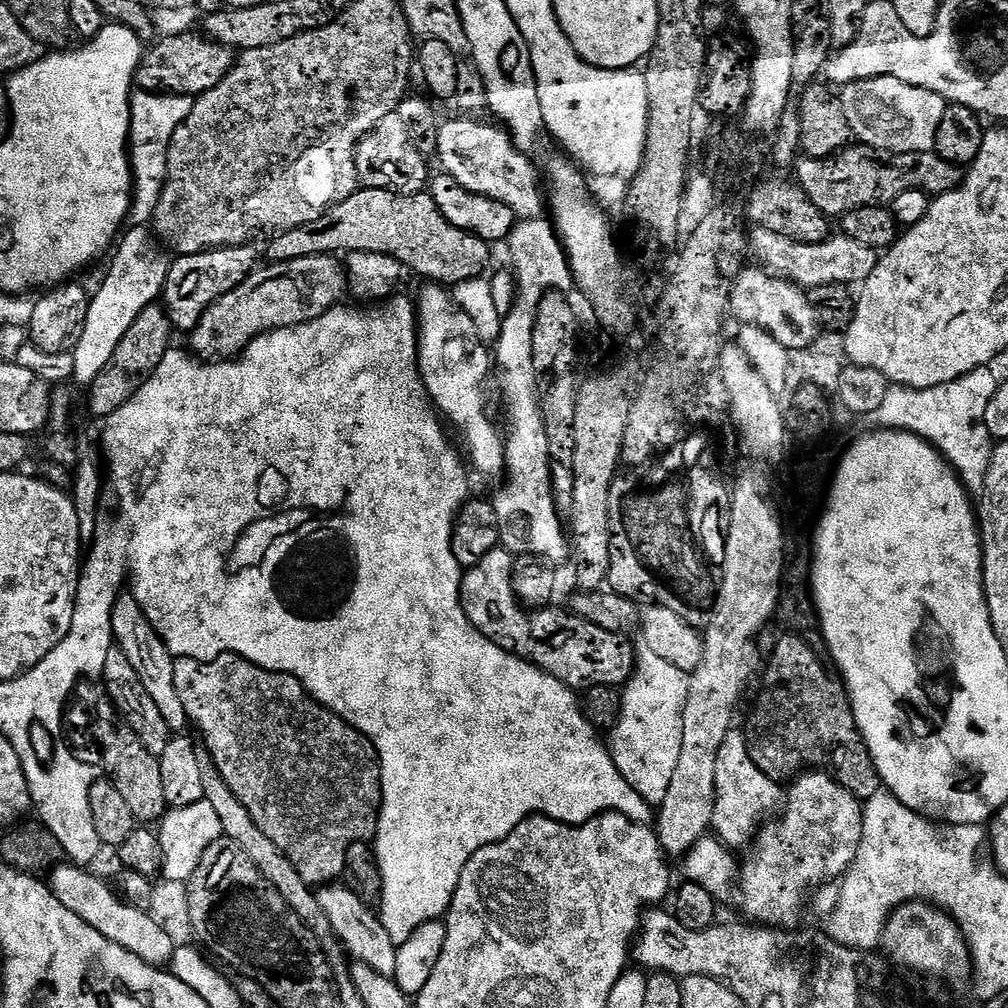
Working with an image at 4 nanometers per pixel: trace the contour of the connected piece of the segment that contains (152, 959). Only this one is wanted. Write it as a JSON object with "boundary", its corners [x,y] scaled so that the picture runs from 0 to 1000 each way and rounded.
{"boundary":[[[58,859],[52,863],[50,880],[58,895],[65,899],[65,903],[77,907],[81,915],[93,919],[93,923],[100,925],[109,935],[129,942],[129,946],[141,950],[146,956],[167,958],[172,955],[177,944],[177,937],[155,909],[146,909],[148,906],[144,902],[124,895],[114,884],[111,886],[97,870],[87,866],[90,864],[79,859],[63,860]]]}

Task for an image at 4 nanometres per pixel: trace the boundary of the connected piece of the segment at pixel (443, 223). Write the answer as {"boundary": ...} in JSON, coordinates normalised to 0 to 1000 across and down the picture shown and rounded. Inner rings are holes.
{"boundary":[[[357,187],[340,200],[325,206],[312,220],[271,237],[269,245],[290,246],[289,255],[328,252],[387,254],[433,282],[451,284],[479,275],[488,260],[487,243],[450,224],[430,203],[428,191],[394,193],[383,188]]]}

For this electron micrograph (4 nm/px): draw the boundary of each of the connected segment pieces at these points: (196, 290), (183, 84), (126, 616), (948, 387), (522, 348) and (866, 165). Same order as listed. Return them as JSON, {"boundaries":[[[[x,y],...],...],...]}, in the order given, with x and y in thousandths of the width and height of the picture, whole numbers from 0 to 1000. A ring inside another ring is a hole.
{"boundaries":[[[[239,244],[212,246],[191,254],[176,253],[167,263],[167,275],[161,291],[161,302],[172,326],[176,330],[189,331],[212,299],[219,298],[247,277],[254,262],[254,248],[250,244]]],[[[183,32],[180,36],[165,37],[160,44],[152,43],[152,48],[142,53],[133,72],[134,82],[144,91],[191,97],[212,89],[212,85],[216,85],[216,81],[220,81],[220,77],[224,77],[230,68],[232,52],[223,44],[213,44],[205,35],[197,35],[189,36]]],[[[121,589],[115,595],[111,606],[111,633],[123,646],[125,653],[129,653],[133,665],[137,665],[137,673],[141,673],[141,681],[145,681],[145,688],[149,688],[155,701],[155,709],[161,715],[162,721],[164,718],[171,726],[183,726],[187,718],[188,722],[187,702],[183,699],[180,684],[175,684],[176,656],[167,646],[162,633],[147,616],[144,600],[134,590]]],[[[971,365],[946,379],[921,385],[882,382],[878,398],[869,410],[870,424],[875,427],[905,429],[927,441],[947,465],[961,487],[975,485],[987,439],[977,421],[978,406],[991,385],[985,366]]],[[[543,215],[515,217],[503,236],[502,244],[506,246],[506,252],[514,272],[514,296],[510,308],[507,310],[512,294],[512,286],[506,281],[504,275],[498,274],[494,277],[490,276],[487,288],[488,293],[490,293],[492,307],[500,315],[496,333],[492,338],[492,359],[494,367],[496,363],[496,383],[499,387],[500,399],[503,407],[506,408],[507,425],[506,429],[504,428],[506,448],[509,459],[510,456],[514,459],[516,474],[503,480],[500,493],[491,495],[492,517],[495,524],[496,538],[499,538],[497,541],[507,551],[513,552],[513,550],[520,550],[524,552],[522,554],[526,554],[529,553],[526,551],[530,548],[536,548],[542,550],[545,553],[542,553],[545,557],[558,558],[560,557],[558,555],[563,550],[564,533],[561,521],[560,524],[558,522],[556,510],[548,492],[548,464],[546,462],[546,448],[548,446],[546,438],[548,438],[548,433],[545,429],[541,406],[540,409],[538,407],[538,403],[540,405],[538,398],[538,381],[536,376],[534,377],[536,367],[530,356],[530,346],[532,342],[532,326],[534,323],[536,302],[545,289],[544,284],[552,284],[554,286],[551,287],[560,288],[556,286],[562,286],[564,283],[567,284],[569,275],[566,269],[566,262],[563,260],[563,253],[560,249],[559,241],[555,236],[553,227],[549,219],[547,222]]],[[[841,145],[836,151],[830,151],[828,155],[822,155],[820,159],[807,159],[798,157],[789,164],[789,178],[798,188],[803,196],[822,216],[835,216],[843,208],[852,206],[875,206],[883,204],[891,192],[895,192],[904,187],[913,187],[916,190],[926,195],[933,194],[937,190],[946,188],[954,178],[954,167],[951,163],[943,163],[938,157],[935,157],[927,149],[924,151],[891,151],[885,154],[874,153],[867,147],[860,145]]]]}

